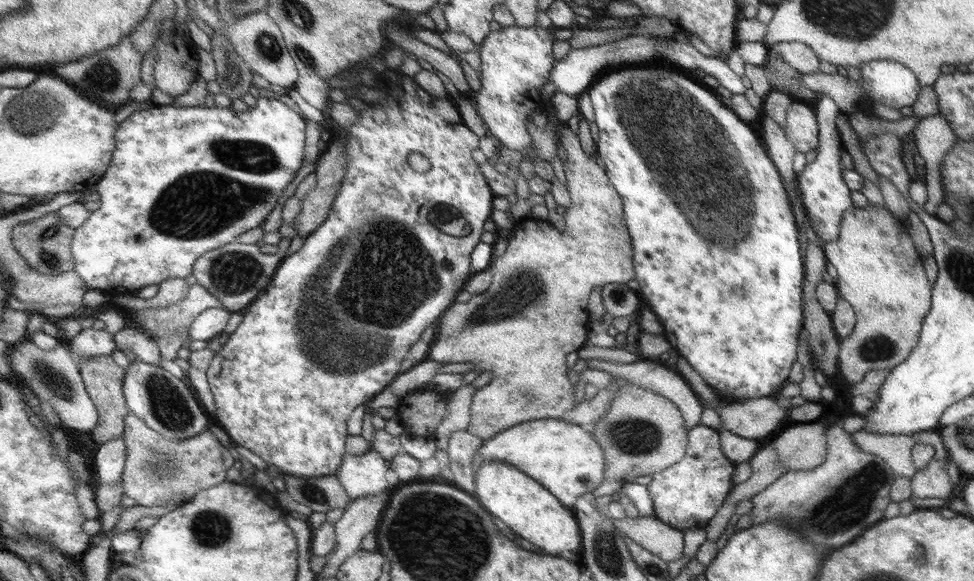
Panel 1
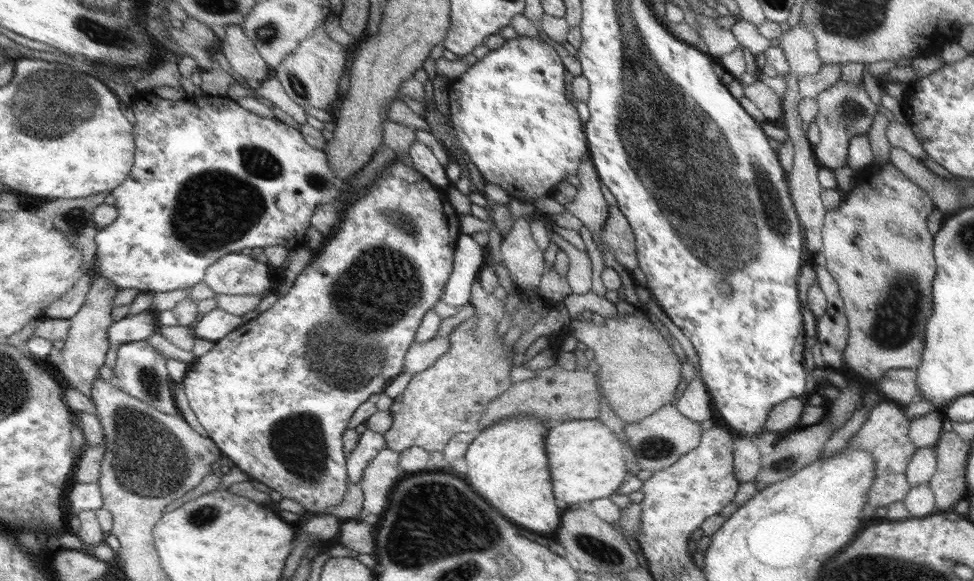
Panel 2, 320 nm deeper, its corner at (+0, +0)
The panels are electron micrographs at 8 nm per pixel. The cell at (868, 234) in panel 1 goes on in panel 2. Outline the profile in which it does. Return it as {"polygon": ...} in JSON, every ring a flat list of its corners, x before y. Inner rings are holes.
{"polygon":[[890,162,880,164,877,167,871,166,855,174,854,188,852,192,845,193,845,200,836,209,826,211,825,227,822,229,821,252,825,258,825,268,833,275,838,283,838,290,841,293,842,303,845,307,847,326,849,327,849,340,846,342,844,364,851,368,866,383,872,383,881,378,889,370,915,369,922,360,922,350,925,345,926,324,931,316,932,285,933,278,937,276,937,264,933,264,931,254,931,234,927,232,927,216,933,210,933,204,929,200,929,195,912,180,909,180,900,170,897,170]]}

